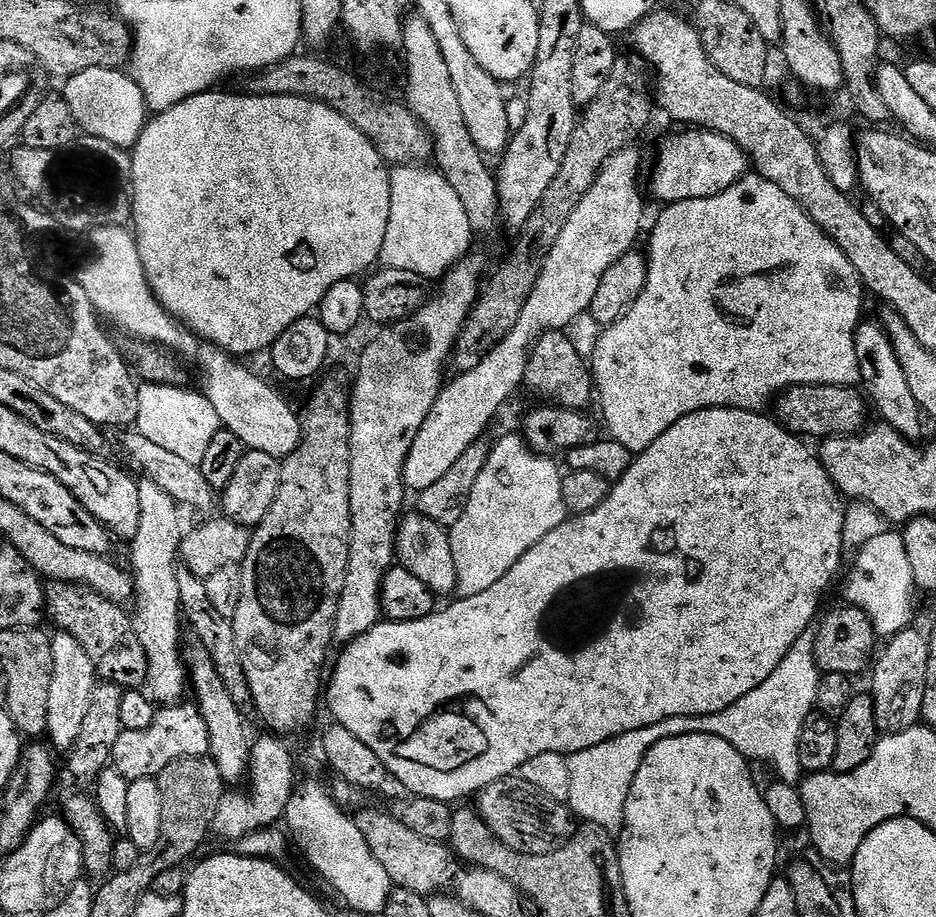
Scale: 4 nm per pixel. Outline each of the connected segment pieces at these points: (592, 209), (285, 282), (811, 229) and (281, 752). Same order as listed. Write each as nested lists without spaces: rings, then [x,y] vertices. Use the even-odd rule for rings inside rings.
[[[629,146],[618,150],[602,166],[594,186],[574,206],[574,214],[570,214],[570,219],[566,222],[566,227],[562,234],[558,234],[558,242],[546,254],[542,270],[538,274],[538,282],[526,298],[526,306],[522,306],[522,314],[518,314],[518,322],[514,322],[514,330],[506,334],[494,347],[474,366],[474,370],[459,373],[455,378],[449,379],[441,388],[426,422],[422,422],[422,430],[418,430],[418,438],[414,438],[414,444],[410,446],[410,452],[406,458],[404,466],[404,486],[405,489],[419,494],[426,490],[426,486],[434,486],[446,475],[450,466],[474,446],[474,442],[485,435],[484,431],[492,424],[492,419],[500,412],[500,407],[515,394],[524,384],[524,375],[528,365],[528,356],[532,353],[532,348],[537,340],[546,332],[558,332],[568,330],[568,327],[579,318],[580,315],[587,313],[594,302],[594,294],[598,291],[598,282],[602,282],[602,274],[622,258],[622,254],[633,251],[637,247],[636,239],[640,236],[640,227],[644,224],[644,196],[640,193],[640,152],[639,147]]]
[[[220,91],[203,92],[186,98],[178,102],[178,106],[155,113],[147,121],[130,152],[130,224],[134,229],[146,278],[150,282],[152,293],[158,297],[164,309],[200,337],[201,341],[215,344],[230,356],[245,358],[244,356],[252,356],[255,352],[267,353],[294,322],[311,317],[319,309],[322,298],[326,298],[326,290],[330,290],[334,282],[356,280],[377,267],[380,244],[386,242],[386,222],[390,222],[390,168],[370,138],[366,138],[358,126],[346,122],[338,110],[330,110],[330,106],[297,96],[231,96],[228,92]]]
[[[749,174],[739,180],[730,190],[722,190],[722,194],[714,194],[710,198],[694,198],[683,200],[677,204],[669,204],[664,213],[656,220],[652,228],[652,241],[646,247],[648,257],[648,281],[634,306],[617,324],[609,324],[596,340],[596,349],[590,356],[590,371],[598,393],[598,404],[604,411],[602,424],[611,439],[622,442],[626,450],[634,454],[645,452],[651,444],[674,422],[686,418],[686,414],[694,414],[703,408],[741,408],[747,412],[760,412],[773,403],[774,397],[793,388],[795,384],[843,384],[852,386],[860,380],[858,355],[855,354],[855,334],[862,323],[860,316],[861,285],[854,266],[838,250],[838,246],[820,227],[810,219],[806,210],[782,190],[782,186],[774,186],[766,178]],[[828,272],[836,272],[836,280]]]
[[[267,734],[260,741],[253,743],[250,748],[248,758],[248,771],[246,773],[246,784],[248,780],[248,796],[244,792],[236,792],[240,790],[225,791],[222,802],[216,811],[216,817],[212,823],[211,835],[217,836],[220,840],[229,840],[235,842],[246,838],[252,832],[259,832],[261,828],[273,827],[283,817],[286,806],[292,797],[292,790],[298,783],[298,775],[296,776],[296,760],[292,757],[292,752],[288,749],[287,739],[281,738],[276,734]]]

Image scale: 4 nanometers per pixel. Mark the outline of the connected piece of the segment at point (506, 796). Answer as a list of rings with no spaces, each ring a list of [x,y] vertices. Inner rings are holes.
[[[516,774],[498,782],[490,782],[490,786],[476,793],[474,807],[480,821],[492,831],[494,838],[510,846],[510,850],[522,854],[550,854],[562,847],[574,831],[574,813],[565,801],[546,798],[546,794],[534,790],[530,782],[520,779]]]

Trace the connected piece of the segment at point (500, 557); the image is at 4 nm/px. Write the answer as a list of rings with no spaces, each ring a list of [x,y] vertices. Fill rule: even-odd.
[[[520,434],[504,436],[492,444],[488,461],[482,466],[482,472],[478,474],[478,480],[474,482],[472,493],[466,502],[466,510],[448,532],[450,550],[454,554],[454,570],[458,570],[457,597],[473,596],[482,594],[482,590],[490,590],[490,586],[494,586],[498,578],[506,575],[510,566],[514,566],[514,562],[518,562],[526,550],[538,546],[538,542],[542,542],[550,530],[562,526],[569,519],[566,502],[562,502],[564,476],[556,469],[556,463],[555,459],[539,456],[532,451]]]

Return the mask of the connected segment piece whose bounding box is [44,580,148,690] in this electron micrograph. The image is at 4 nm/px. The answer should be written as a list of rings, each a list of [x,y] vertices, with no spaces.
[[[61,580],[51,581],[45,587],[44,606],[47,619],[52,619],[59,631],[69,632],[82,642],[82,650],[90,654],[90,662],[94,662],[94,670],[101,681],[117,684],[121,690],[140,690],[147,685],[146,652],[142,650],[142,642],[138,642],[133,617],[127,607],[115,604],[87,587]]]

